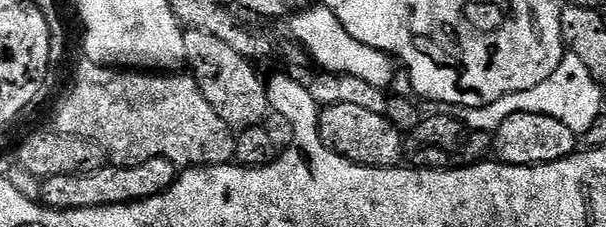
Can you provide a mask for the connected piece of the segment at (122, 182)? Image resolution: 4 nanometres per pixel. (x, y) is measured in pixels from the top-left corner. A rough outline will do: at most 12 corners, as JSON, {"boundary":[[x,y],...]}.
{"boundary":[[156,158],[54,174],[40,201],[60,209],[116,206],[161,194],[178,166]]}

